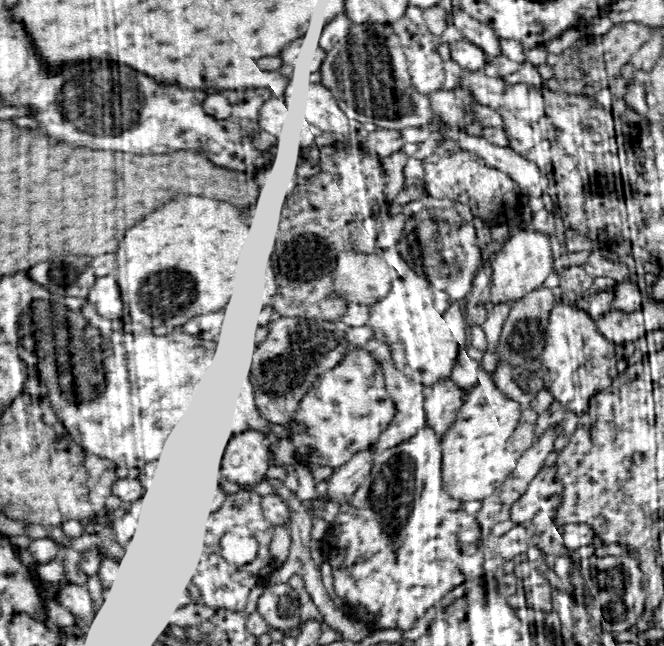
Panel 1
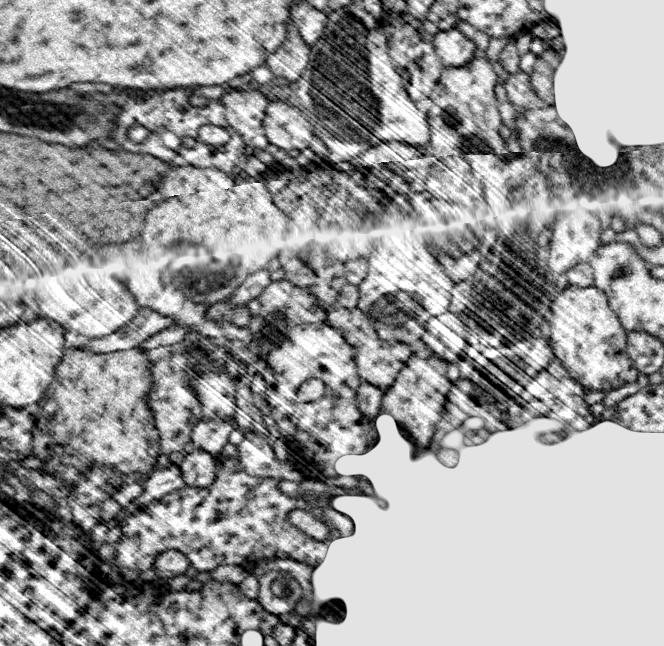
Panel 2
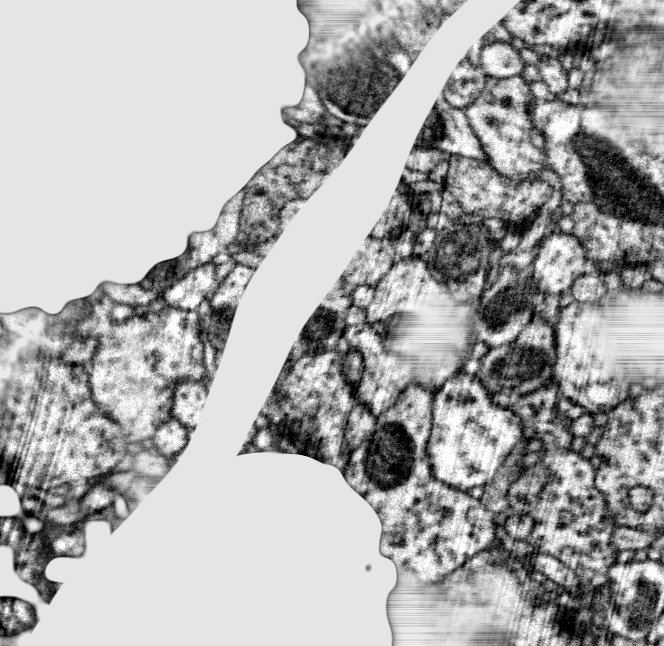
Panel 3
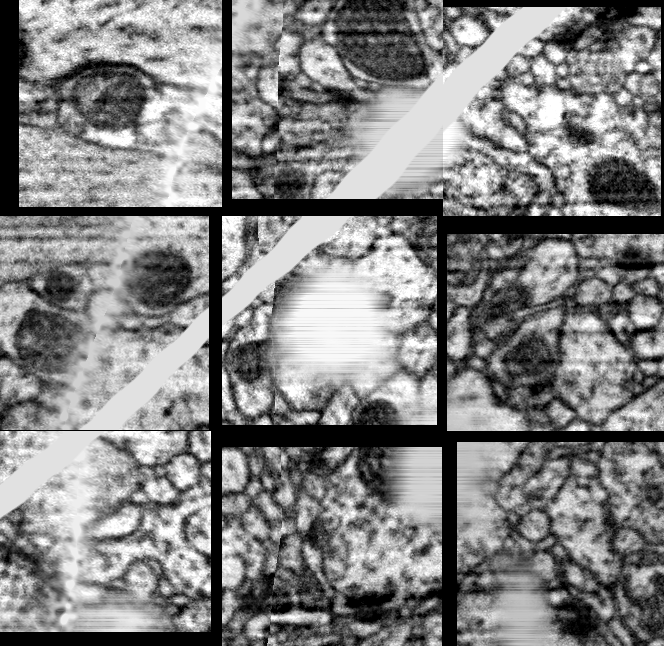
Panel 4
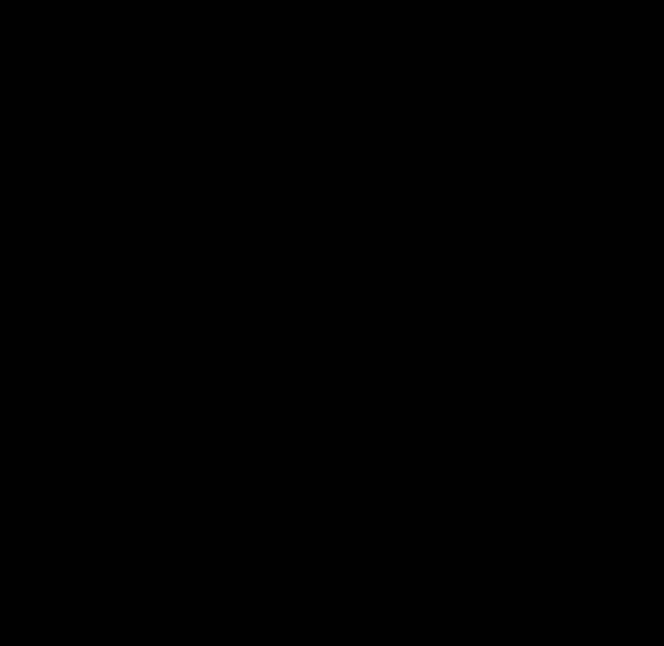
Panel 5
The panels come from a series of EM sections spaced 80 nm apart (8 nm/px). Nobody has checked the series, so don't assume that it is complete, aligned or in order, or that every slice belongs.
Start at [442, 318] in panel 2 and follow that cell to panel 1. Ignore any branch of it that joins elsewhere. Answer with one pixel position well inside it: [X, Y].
[443, 401]

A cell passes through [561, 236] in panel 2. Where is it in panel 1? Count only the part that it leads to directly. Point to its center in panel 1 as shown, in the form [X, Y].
[527, 260]

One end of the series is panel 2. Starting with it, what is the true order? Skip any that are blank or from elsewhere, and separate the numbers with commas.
2, 3, 4, 1

